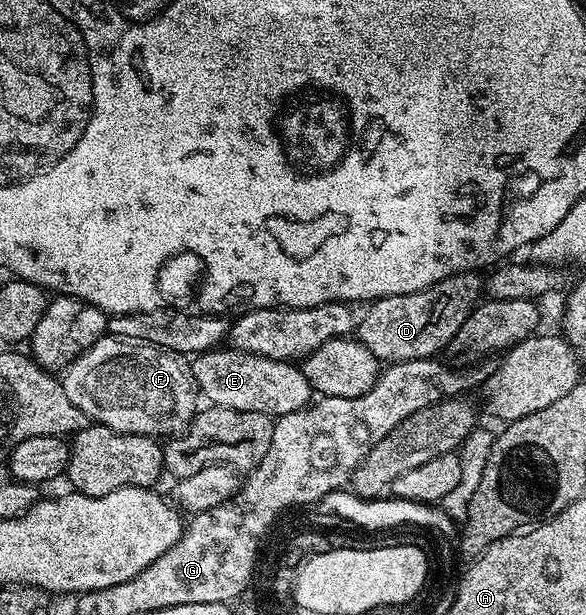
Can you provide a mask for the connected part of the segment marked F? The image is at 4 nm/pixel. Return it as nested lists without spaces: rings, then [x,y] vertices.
[[[108,334],[89,346],[65,369],[61,383],[69,402],[81,409],[88,421],[125,434],[182,436],[201,408],[200,389],[182,355],[122,336]]]

